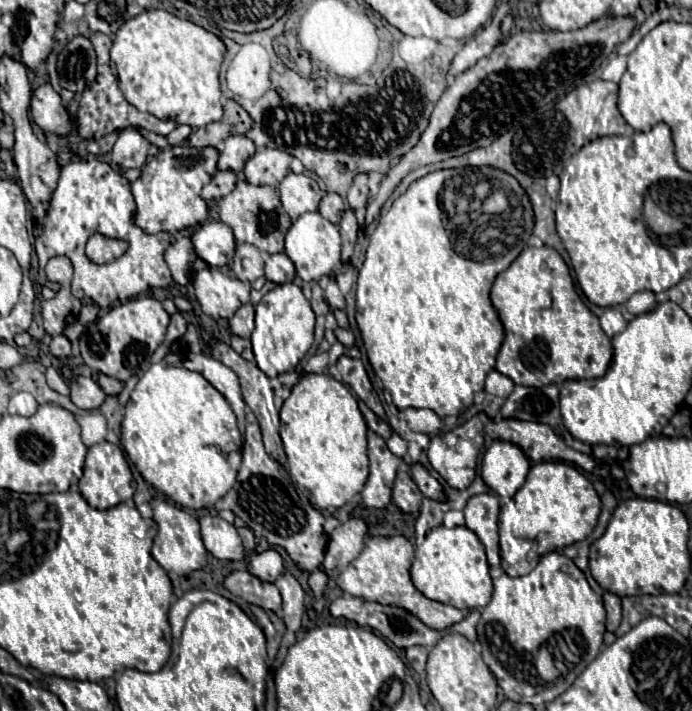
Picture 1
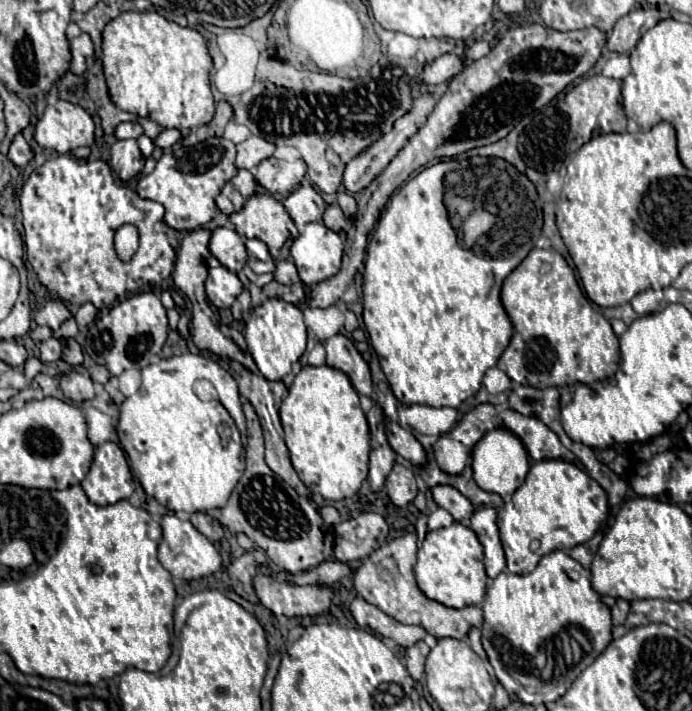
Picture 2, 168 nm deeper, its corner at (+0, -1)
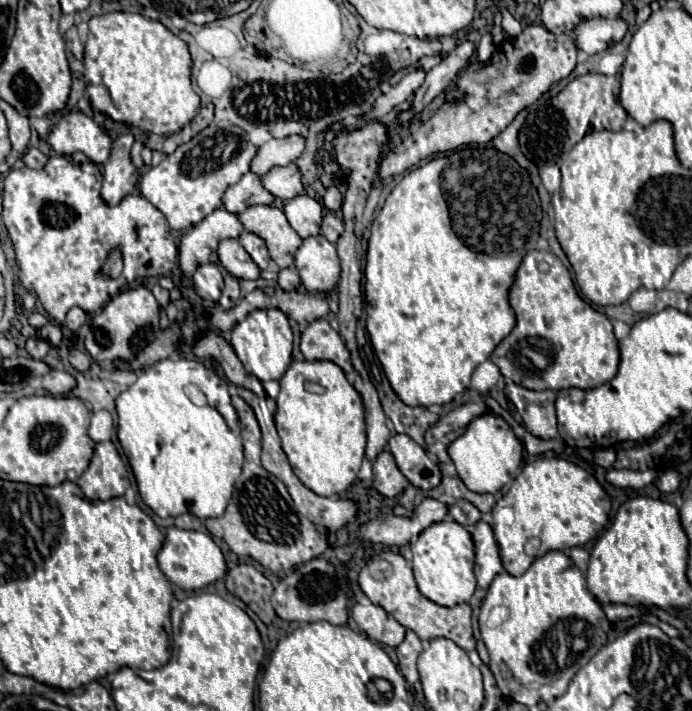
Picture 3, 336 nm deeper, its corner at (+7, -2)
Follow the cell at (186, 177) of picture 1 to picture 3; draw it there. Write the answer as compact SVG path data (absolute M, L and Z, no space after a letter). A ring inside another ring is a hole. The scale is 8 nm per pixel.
M209 126L145 172L139 182L139 192L165 214L173 230L185 230L199 224L205 216L221 206L225 188L249 172L249 162L255 152L257 148L249 142L245 132L237 134L237 128L223 130Z

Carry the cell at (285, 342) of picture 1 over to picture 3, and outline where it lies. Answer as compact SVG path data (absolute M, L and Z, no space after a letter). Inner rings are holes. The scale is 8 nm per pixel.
M253 310L243 322L239 322L231 332L231 346L245 370L257 376L261 382L279 380L291 364L291 348L293 348L293 332L289 326L289 318L277 310Z

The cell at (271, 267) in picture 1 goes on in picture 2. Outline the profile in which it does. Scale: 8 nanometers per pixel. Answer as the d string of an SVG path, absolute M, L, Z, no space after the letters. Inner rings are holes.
M286 259L286 261L278 261L278 263L276 263L276 273L274 273L274 277L276 277L278 283L288 285L288 287L300 281L298 271L296 271L296 265L294 265L290 259Z

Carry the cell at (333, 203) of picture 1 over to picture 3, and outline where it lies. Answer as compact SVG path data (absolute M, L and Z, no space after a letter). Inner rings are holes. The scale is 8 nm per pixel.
M327 212L323 216L323 224L321 224L321 234L329 240L329 242L337 242L337 238L341 236L344 231L344 224L342 219L338 218L334 213Z

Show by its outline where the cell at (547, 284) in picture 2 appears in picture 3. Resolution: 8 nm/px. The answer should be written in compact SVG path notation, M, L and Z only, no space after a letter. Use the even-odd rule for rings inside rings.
M529 250L515 274L509 290L509 304L517 316L513 332L491 354L501 374L529 390L563 390L563 388L597 388L617 374L619 350L613 336L611 320L595 312L575 290L569 270L553 252Z

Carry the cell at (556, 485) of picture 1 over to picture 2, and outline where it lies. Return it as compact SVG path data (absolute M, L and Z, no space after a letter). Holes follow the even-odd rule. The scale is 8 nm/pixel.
M543 459L534 463L526 481L512 495L512 501L498 511L498 529L508 573L532 573L540 557L552 551L566 553L566 549L590 541L608 515L606 491L586 471L563 459Z

